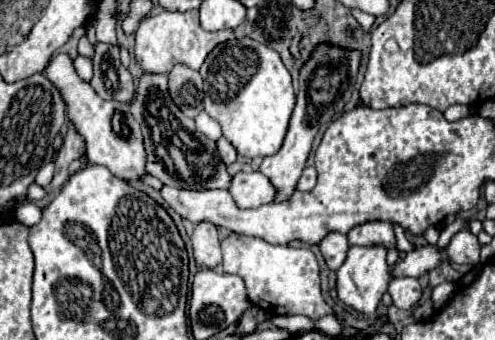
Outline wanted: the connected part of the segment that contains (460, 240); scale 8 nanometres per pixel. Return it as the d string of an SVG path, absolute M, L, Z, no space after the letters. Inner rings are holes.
M463 229L451 237L451 243L447 245L445 253L453 263L467 263L467 265L479 265L479 241L477 237L469 231Z

